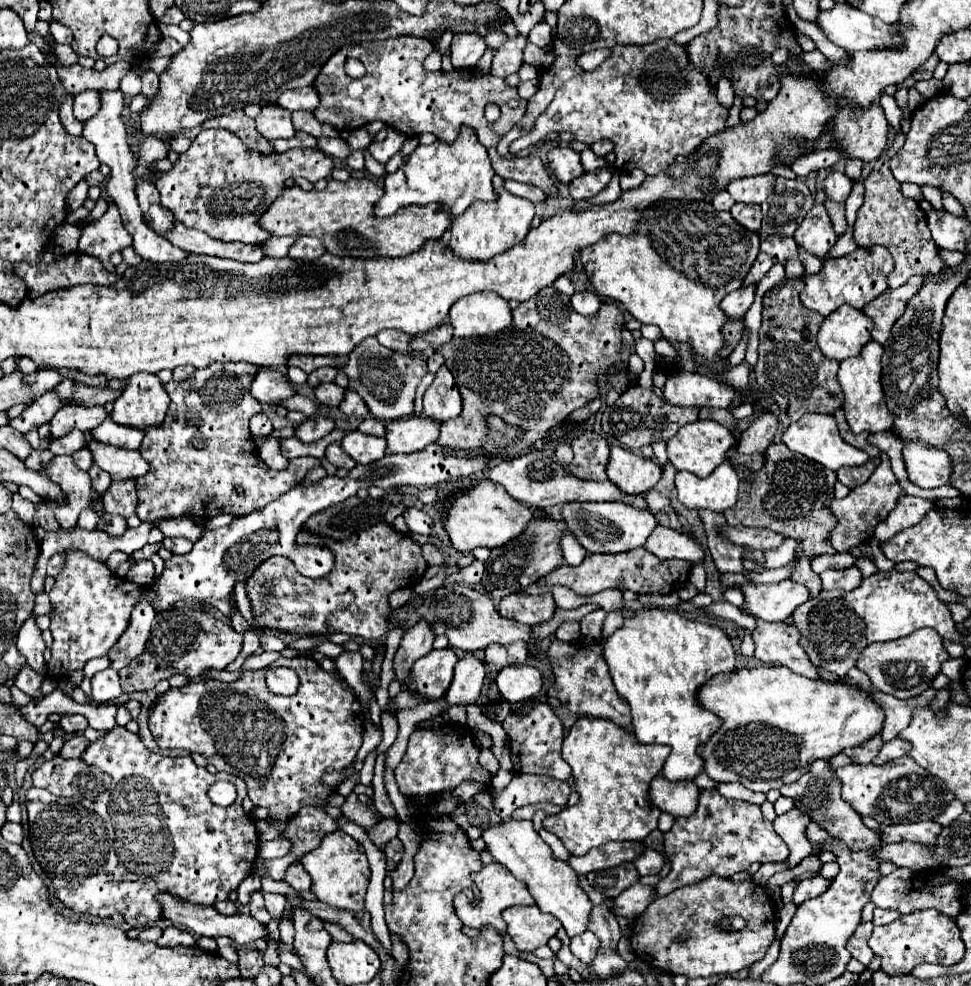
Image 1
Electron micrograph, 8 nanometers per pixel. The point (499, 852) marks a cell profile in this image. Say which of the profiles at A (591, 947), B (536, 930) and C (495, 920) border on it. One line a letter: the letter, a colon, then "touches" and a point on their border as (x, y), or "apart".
A: touches (578, 934)
B: touches (549, 913)
C: touches (517, 879)

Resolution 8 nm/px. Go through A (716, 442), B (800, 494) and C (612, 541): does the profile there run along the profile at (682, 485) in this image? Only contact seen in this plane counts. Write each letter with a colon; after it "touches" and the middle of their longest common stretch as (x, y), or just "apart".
A: touches (701, 476)
B: touches (737, 498)
C: apart

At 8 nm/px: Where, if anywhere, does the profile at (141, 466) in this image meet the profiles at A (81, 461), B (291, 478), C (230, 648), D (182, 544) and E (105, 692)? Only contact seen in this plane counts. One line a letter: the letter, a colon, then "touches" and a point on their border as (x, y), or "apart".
A: touches (90, 452)
B: touches (147, 463)
C: apart
D: apart
E: apart

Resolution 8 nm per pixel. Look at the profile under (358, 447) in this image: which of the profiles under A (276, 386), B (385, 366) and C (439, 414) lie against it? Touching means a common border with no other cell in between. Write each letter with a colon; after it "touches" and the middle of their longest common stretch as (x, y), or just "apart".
A: apart
B: apart
C: apart

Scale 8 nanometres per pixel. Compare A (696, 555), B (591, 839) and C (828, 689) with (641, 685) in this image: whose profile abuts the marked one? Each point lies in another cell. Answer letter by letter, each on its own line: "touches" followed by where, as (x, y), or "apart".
A: apart
B: touches (653, 743)
C: touches (712, 712)

